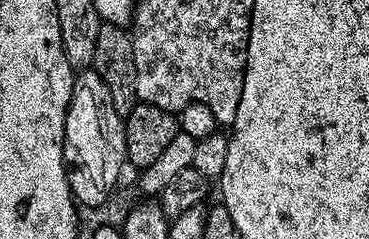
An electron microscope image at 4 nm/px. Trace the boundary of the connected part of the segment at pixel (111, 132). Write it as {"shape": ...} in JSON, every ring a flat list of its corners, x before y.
{"shape":[[93,68,78,71,65,116,63,161,67,167,67,182,80,207,102,204,120,183,127,162,124,121,117,108,113,108,113,96,109,96,105,80,101,80]]}

